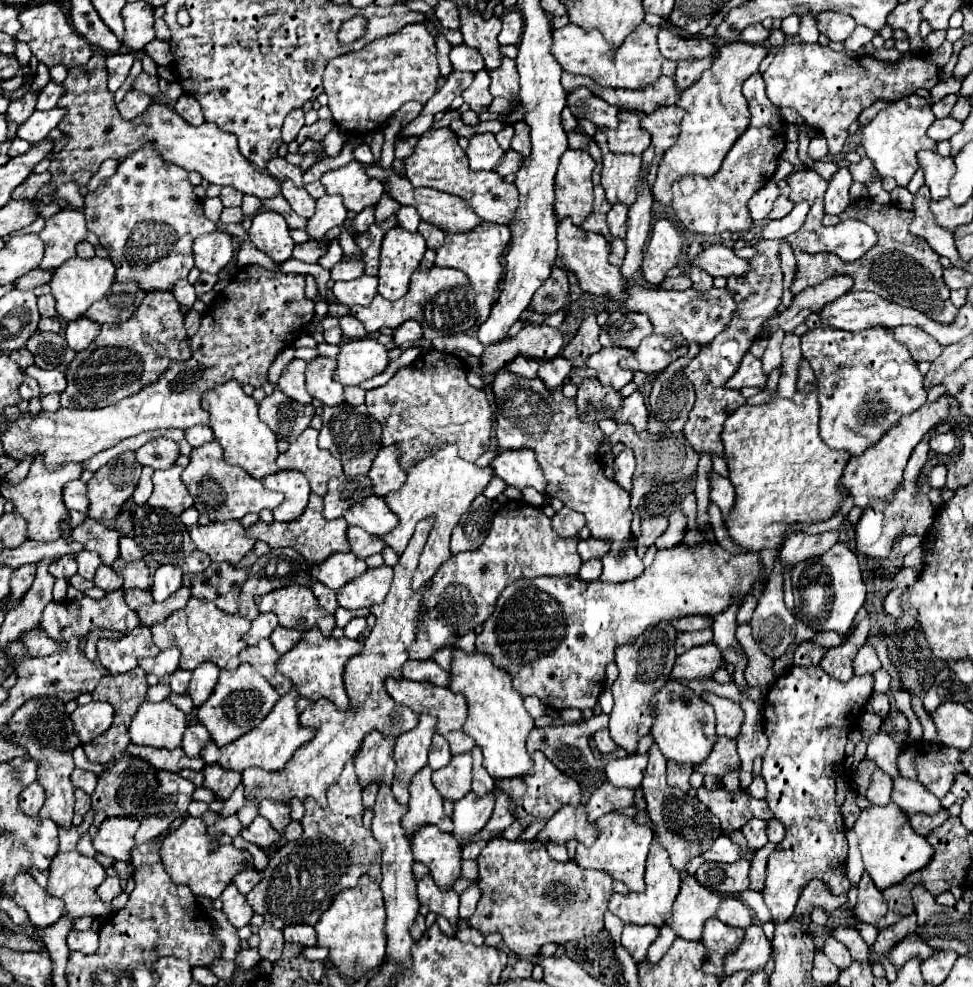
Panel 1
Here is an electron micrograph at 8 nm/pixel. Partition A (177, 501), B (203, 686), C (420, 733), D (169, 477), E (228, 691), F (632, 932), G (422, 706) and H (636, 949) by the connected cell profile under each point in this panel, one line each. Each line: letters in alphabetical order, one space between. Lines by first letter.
A D
B
C
E
F H
G

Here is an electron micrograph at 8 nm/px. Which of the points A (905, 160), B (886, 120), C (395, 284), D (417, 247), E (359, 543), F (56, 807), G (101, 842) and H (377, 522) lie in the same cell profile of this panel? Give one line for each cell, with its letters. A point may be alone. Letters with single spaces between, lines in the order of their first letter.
A B
C D
E
F
G
H

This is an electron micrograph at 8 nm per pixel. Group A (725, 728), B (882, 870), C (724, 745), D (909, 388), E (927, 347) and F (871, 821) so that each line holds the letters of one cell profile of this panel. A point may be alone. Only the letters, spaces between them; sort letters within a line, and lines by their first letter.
A
B F
C
D
E

